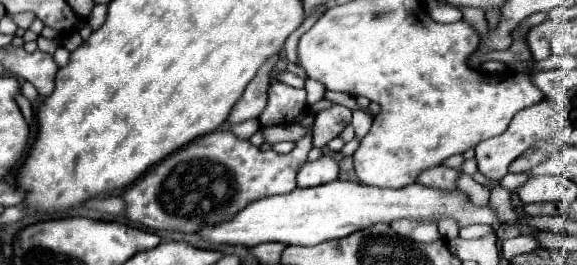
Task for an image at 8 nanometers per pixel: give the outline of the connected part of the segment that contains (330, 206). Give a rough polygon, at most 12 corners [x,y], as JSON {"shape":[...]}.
{"shape":[[335,179],[199,229],[211,245],[319,245],[395,219],[501,223],[461,191]]}

